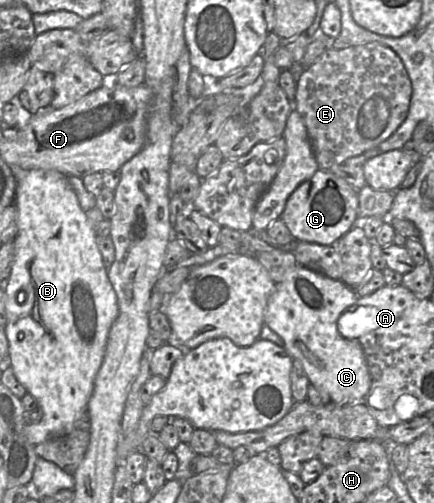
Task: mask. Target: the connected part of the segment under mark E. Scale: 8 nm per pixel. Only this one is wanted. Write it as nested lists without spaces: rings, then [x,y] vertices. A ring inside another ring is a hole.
[[[372,42],[337,50],[328,48],[300,75],[294,109],[300,114],[319,169],[329,170],[351,157],[378,147],[404,122],[410,108],[412,83],[407,70],[391,48]]]

